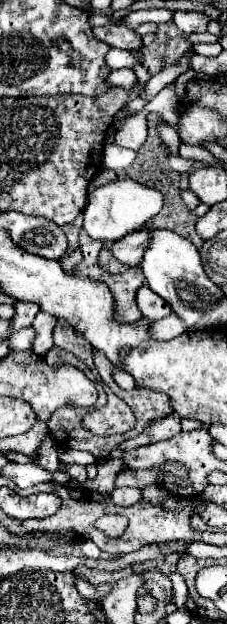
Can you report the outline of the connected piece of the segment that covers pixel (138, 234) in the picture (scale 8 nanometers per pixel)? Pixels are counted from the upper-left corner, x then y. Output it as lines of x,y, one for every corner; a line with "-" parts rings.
139,229
139,231
133,231
133,233
125,235
123,239
115,241
113,247
111,247
111,253
121,263
127,263
127,265
135,267
143,261
143,253
147,251
149,243
151,243
151,231
149,229

